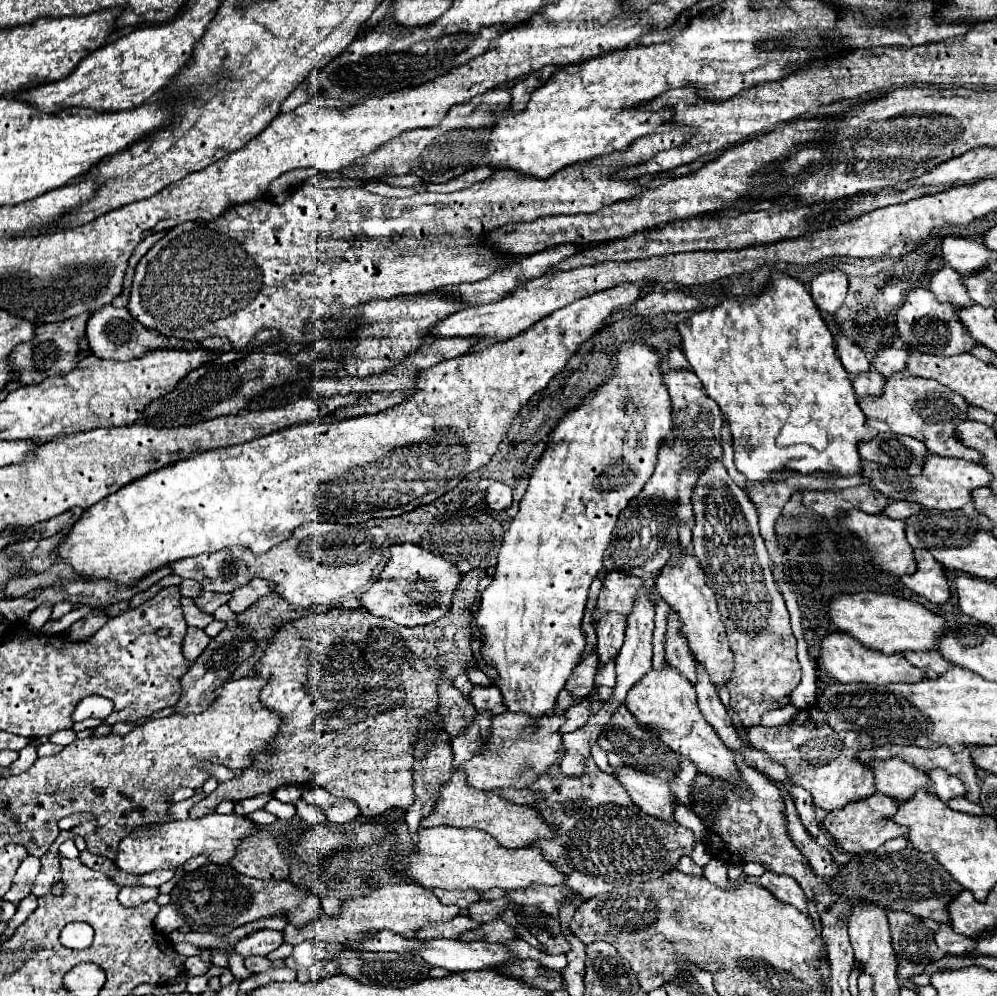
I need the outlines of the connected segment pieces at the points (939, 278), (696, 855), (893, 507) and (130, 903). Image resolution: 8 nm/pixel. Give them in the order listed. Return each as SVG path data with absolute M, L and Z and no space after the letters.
M943 267L933 273L929 289L941 303L951 303L959 307L971 307L973 301L967 293L967 287L961 283L961 275L951 267Z
M699 843L699 845L693 849L693 855L691 855L691 857L693 857L693 861L695 861L699 867L705 867L705 865L713 859L705 843Z
M893 501L893 503L889 503L889 507L883 513L891 519L909 519L911 515L915 515L919 511L921 511L921 507L917 503L909 503L909 501L897 503L897 501Z
M123 887L119 891L119 903L123 907L137 907L145 901L151 901L159 895L159 889L155 887Z

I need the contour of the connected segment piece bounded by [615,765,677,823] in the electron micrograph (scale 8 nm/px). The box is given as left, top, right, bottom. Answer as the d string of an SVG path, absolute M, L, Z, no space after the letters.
M627 765L615 769L615 775L643 813L667 823L675 821L673 813L677 799L667 781L655 775L643 775L641 771Z

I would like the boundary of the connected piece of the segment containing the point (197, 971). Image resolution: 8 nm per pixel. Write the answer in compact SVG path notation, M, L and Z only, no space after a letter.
M199 955L197 957L189 957L185 963L187 975L207 975L207 971L213 967L211 961L203 961Z

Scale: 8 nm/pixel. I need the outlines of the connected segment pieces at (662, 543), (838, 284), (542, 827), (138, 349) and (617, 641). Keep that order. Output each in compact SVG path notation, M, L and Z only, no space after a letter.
M667 371L665 385L673 401L673 445L661 445L655 473L639 495L621 511L611 535L611 545L603 555L605 571L641 575L641 579L655 579L655 575L661 573L661 567L665 567L671 557L671 545L677 543L677 525L691 525L695 521L691 495L697 479L689 477L699 477L711 461L717 461L723 455L721 411L717 403L705 395L701 381L693 375L693 371Z
M827 271L811 281L811 297L823 317L833 315L845 301L847 275L843 271Z
M455 771L453 777L445 783L445 787L441 787L441 797L437 799L435 811L427 819L423 819L423 827L437 825L475 827L493 835L497 843L501 843L503 847L527 847L539 839L551 839L557 835L557 827L545 823L543 815L537 813L533 807L517 805L513 801L499 797L493 791L477 791L469 787L467 775L463 771Z
M105 305L101 311L97 311L89 323L87 323L87 339L93 355L101 359L115 359L115 361L129 361L133 357L143 355L145 351L155 351L155 349L183 349L183 351L193 351L201 347L197 341L181 341L181 339L169 339L155 329L143 327L137 319L131 317L127 309L117 309L113 305Z
M607 615L595 625L599 665L609 663L619 653L625 637L625 623L625 615Z

